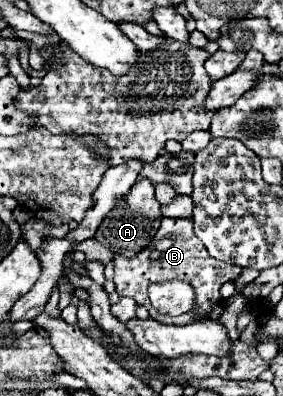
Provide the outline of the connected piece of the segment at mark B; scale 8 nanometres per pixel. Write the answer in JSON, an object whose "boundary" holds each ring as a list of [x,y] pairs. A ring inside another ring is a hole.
{"boundary":[[[163,217],[159,231],[155,233],[153,241],[143,251],[139,251],[135,257],[129,257],[129,259],[115,257],[113,263],[115,263],[115,285],[117,285],[119,297],[135,299],[137,305],[143,305],[149,309],[149,315],[155,321],[167,323],[167,325],[187,325],[191,321],[209,319],[213,307],[223,303],[223,299],[219,295],[221,285],[237,279],[243,271],[237,265],[221,263],[221,261],[215,261],[213,257],[209,257],[203,243],[193,233],[191,219],[169,219],[169,217]],[[173,279],[181,279],[195,289],[195,309],[187,311],[181,317],[163,317],[151,307],[149,297],[147,297],[147,287],[149,287],[149,283],[163,283],[163,281],[173,281]]]}

